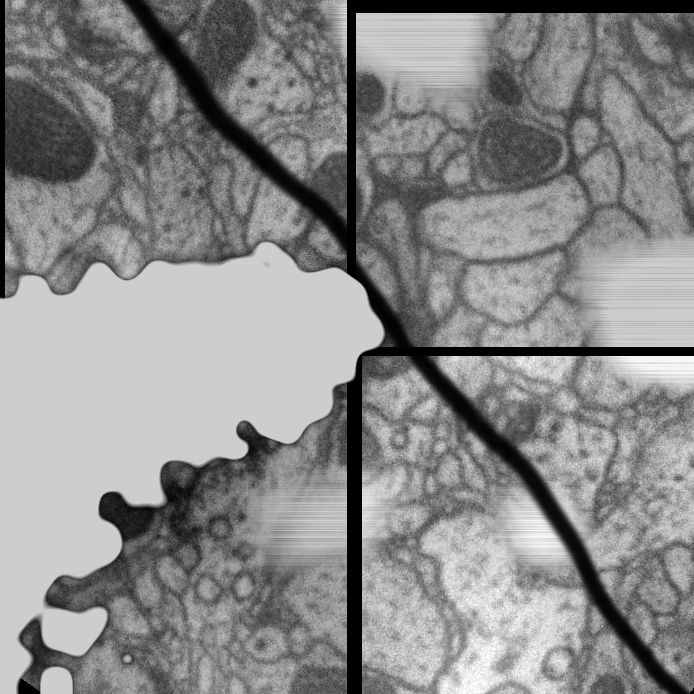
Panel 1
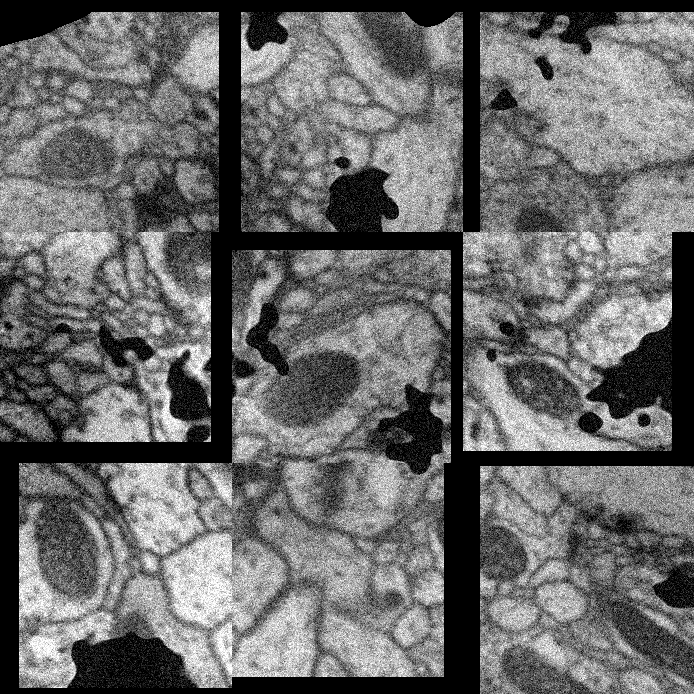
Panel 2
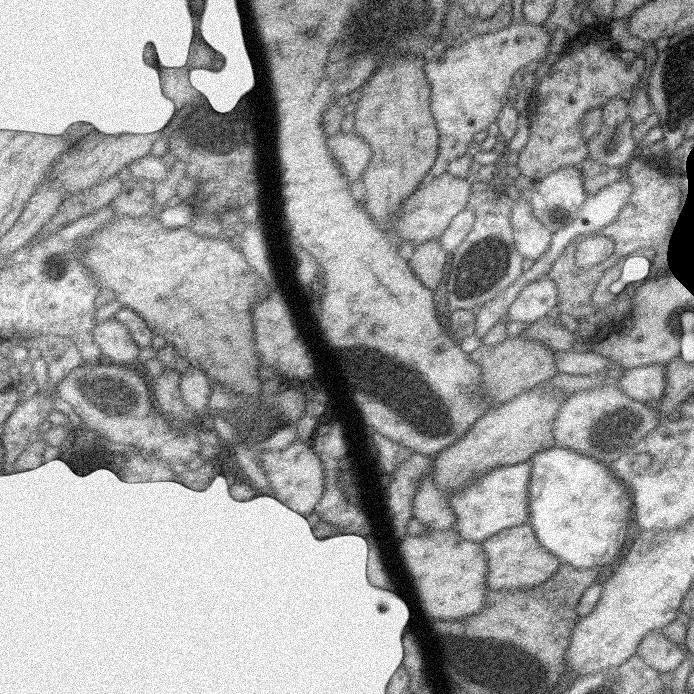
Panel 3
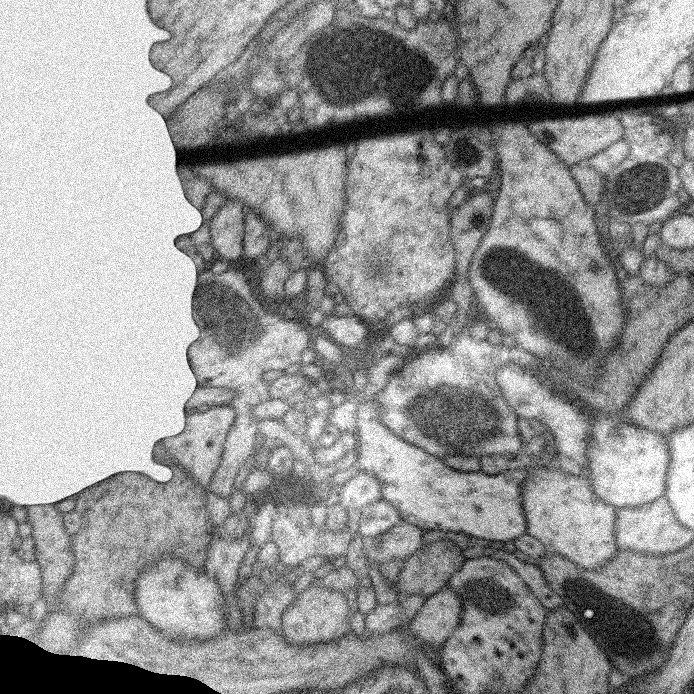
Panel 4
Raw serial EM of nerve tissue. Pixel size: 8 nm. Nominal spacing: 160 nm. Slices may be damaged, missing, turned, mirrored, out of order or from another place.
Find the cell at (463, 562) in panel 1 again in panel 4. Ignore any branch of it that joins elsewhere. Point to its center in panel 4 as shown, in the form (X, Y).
(177, 600)

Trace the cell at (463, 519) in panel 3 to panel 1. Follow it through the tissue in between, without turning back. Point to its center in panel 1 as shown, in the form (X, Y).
(509, 292)

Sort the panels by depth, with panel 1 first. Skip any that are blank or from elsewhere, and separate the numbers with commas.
1, 2, 4, 3

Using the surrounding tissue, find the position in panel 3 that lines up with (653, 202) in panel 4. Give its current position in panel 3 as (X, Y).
(492, 283)

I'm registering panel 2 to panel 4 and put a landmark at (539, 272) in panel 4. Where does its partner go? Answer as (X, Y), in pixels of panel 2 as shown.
(349, 483)

